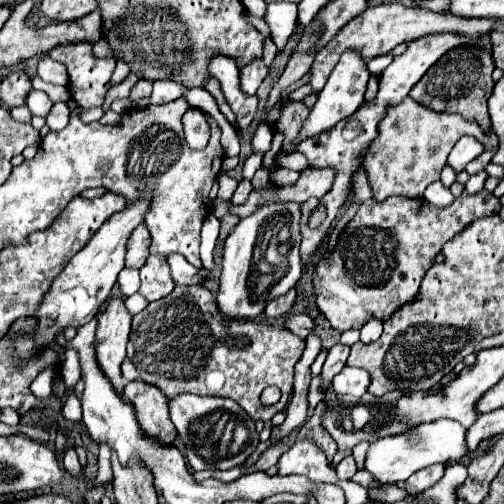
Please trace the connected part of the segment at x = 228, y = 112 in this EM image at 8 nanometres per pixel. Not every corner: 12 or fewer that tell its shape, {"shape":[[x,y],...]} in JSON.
{"shape":[[211,77],[205,90],[215,98],[220,111],[240,131],[236,117],[222,93],[219,81]]}

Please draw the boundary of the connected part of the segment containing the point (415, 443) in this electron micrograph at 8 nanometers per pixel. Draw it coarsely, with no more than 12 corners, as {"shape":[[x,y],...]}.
{"shape":[[457,421],[421,423],[369,445],[365,469],[405,483],[467,455]]}

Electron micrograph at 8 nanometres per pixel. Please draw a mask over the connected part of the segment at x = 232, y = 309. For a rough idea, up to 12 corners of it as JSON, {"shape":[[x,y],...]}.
{"shape":[[267,201],[223,247],[219,311],[253,319],[303,273],[301,203]]}

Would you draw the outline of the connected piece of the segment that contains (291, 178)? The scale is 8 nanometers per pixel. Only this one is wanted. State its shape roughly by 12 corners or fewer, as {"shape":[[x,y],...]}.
{"shape":[[279,169],[273,177],[281,185],[297,183],[299,171]]}

